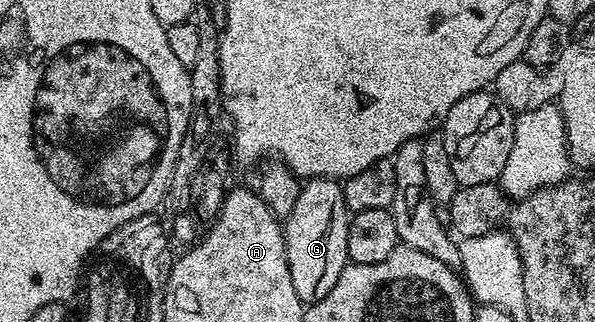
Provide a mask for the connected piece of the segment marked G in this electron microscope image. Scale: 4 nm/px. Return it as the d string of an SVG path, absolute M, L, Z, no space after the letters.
M338 179L306 180L300 186L300 195L282 228L289 273L293 289L297 289L297 297L304 305L321 301L321 297L325 297L325 293L337 285L337 277L341 277L349 262L349 212L342 182Z

